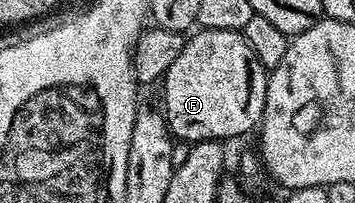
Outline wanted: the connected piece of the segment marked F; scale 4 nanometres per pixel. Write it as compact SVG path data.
M215 28L195 31L164 77L164 111L173 135L179 141L226 142L229 136L255 131L266 105L267 79L268 69L256 58L242 32Z

